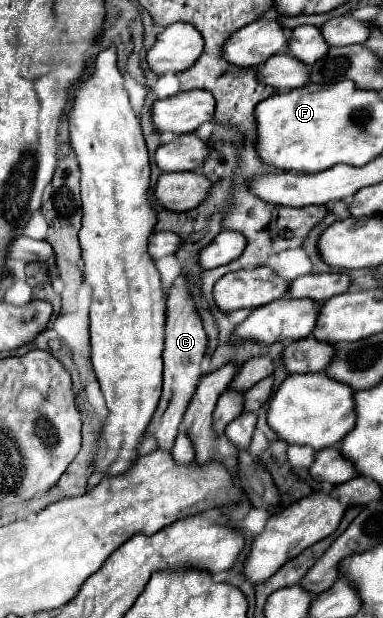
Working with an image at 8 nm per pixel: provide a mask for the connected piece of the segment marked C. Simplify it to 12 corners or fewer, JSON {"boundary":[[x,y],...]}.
{"boundary":[[182,272],[168,292],[164,388],[140,456],[172,448],[208,336]]}

